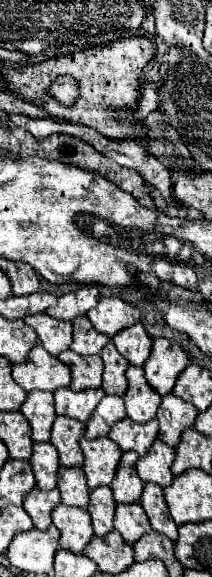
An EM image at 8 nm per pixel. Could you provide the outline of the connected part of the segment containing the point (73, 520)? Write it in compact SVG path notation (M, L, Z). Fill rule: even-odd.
M58 505L52 511L52 523L60 529L60 547L72 553L82 553L84 545L92 539L92 525L90 515L86 509Z

